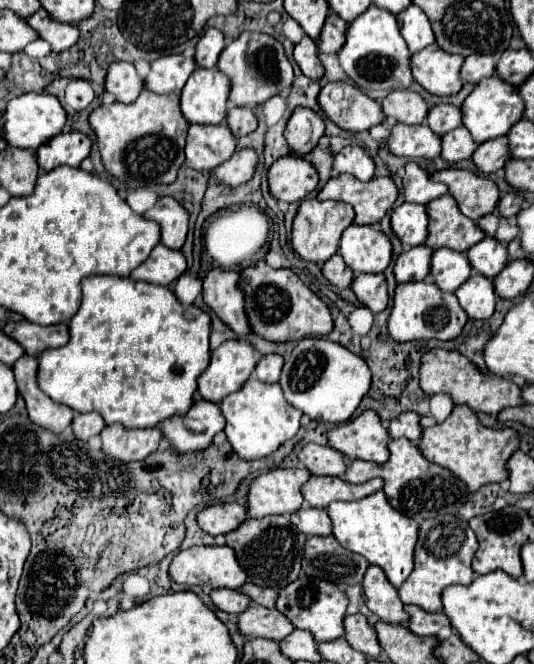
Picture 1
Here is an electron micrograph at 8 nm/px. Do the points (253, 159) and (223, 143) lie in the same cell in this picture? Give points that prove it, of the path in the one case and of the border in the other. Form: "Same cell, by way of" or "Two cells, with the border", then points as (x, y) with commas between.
Two cells, with the border (211, 172), (214, 169), (217, 169), (221, 164), (223, 164), (223, 162), (229, 160), (229, 158), (231, 158), (231, 156), (235, 154), (238, 148)

